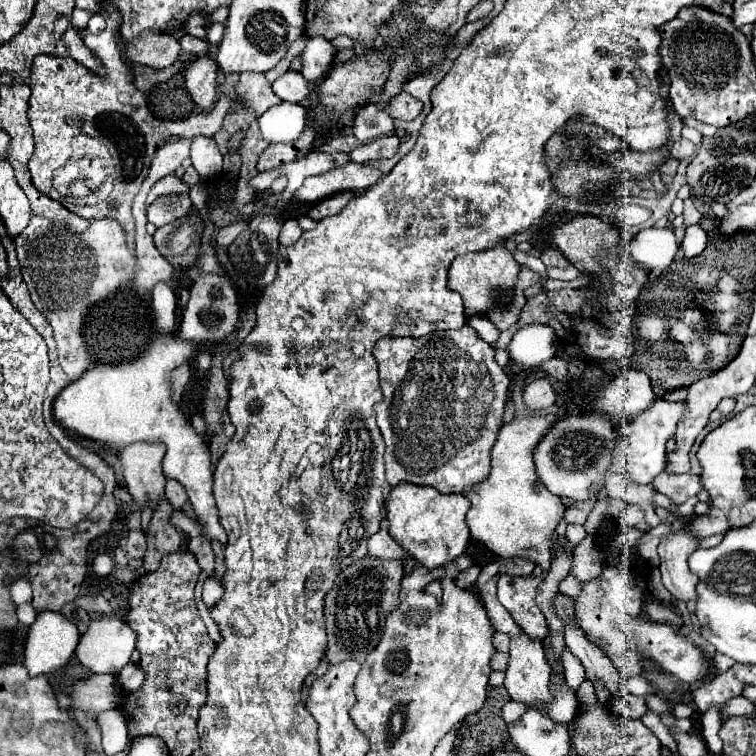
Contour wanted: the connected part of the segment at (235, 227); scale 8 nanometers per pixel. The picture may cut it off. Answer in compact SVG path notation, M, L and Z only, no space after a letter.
M240 220L240 222L234 222L234 224L226 226L226 228L218 234L216 244L220 244L222 248L228 248L228 246L238 238L238 234L240 234L240 232L244 232L246 228L248 228L248 222L244 222L244 220Z

